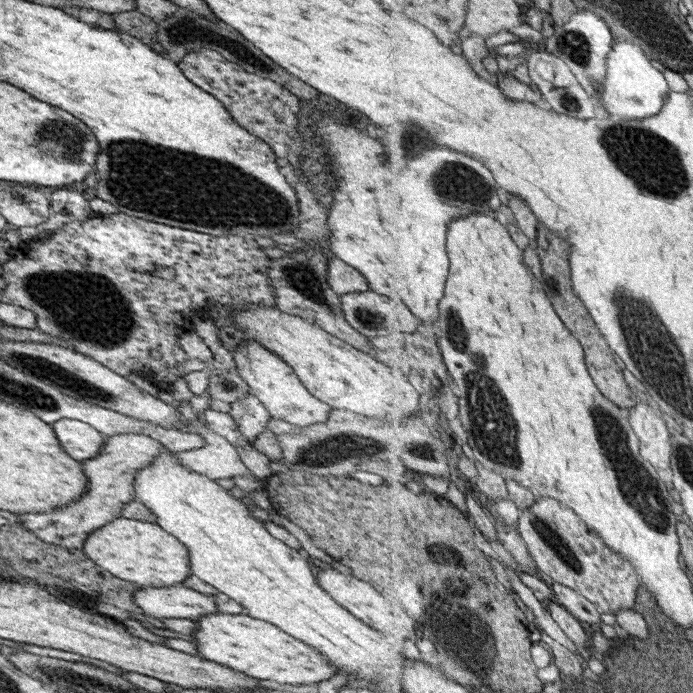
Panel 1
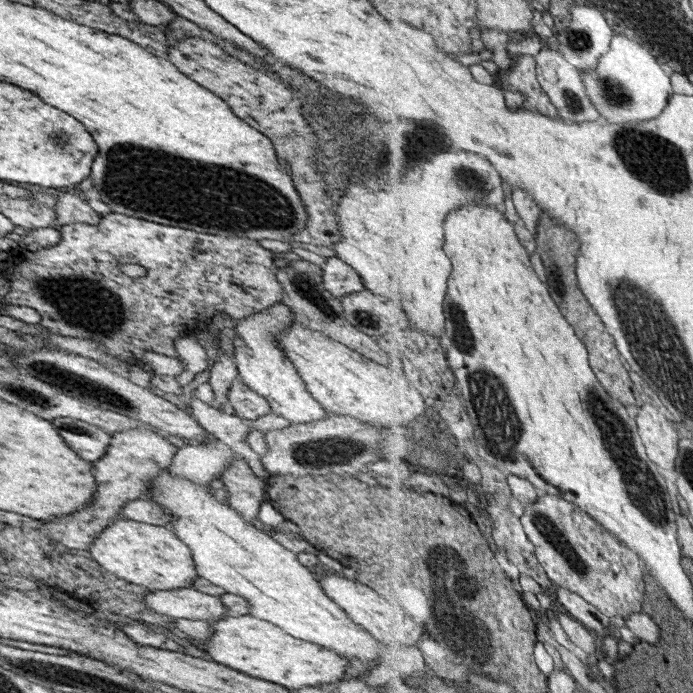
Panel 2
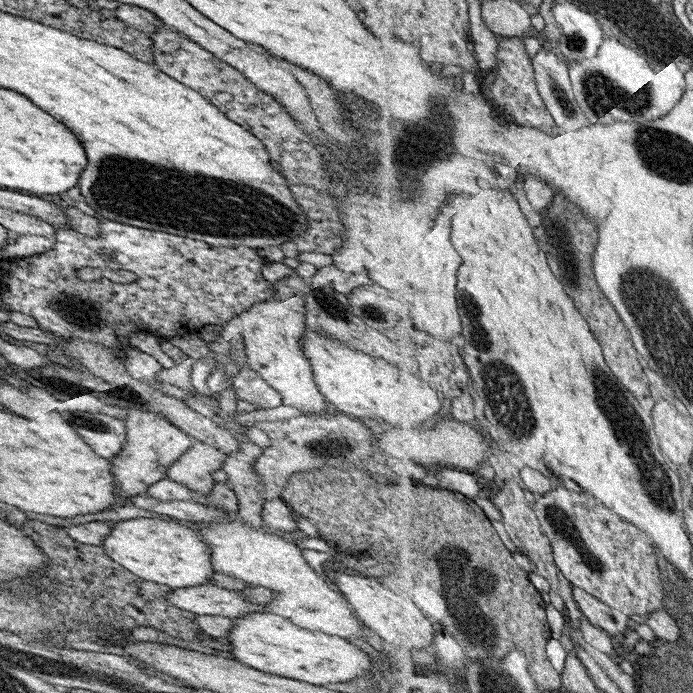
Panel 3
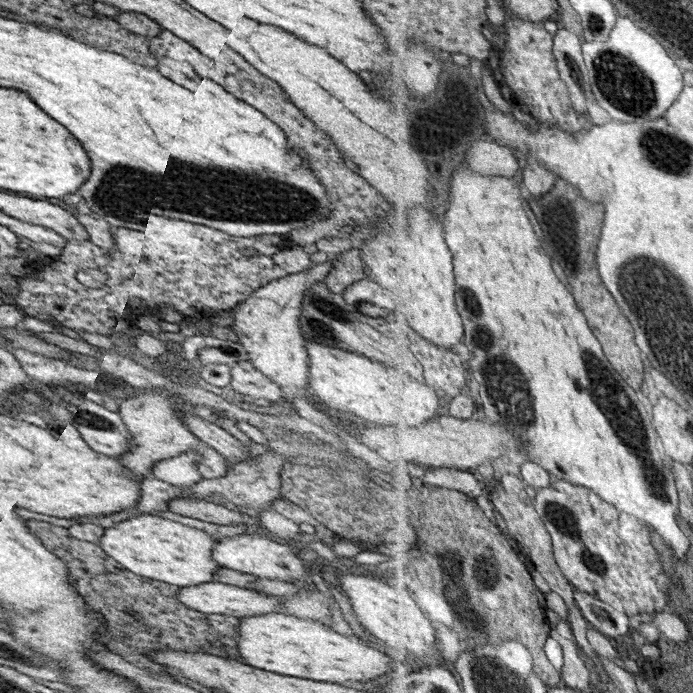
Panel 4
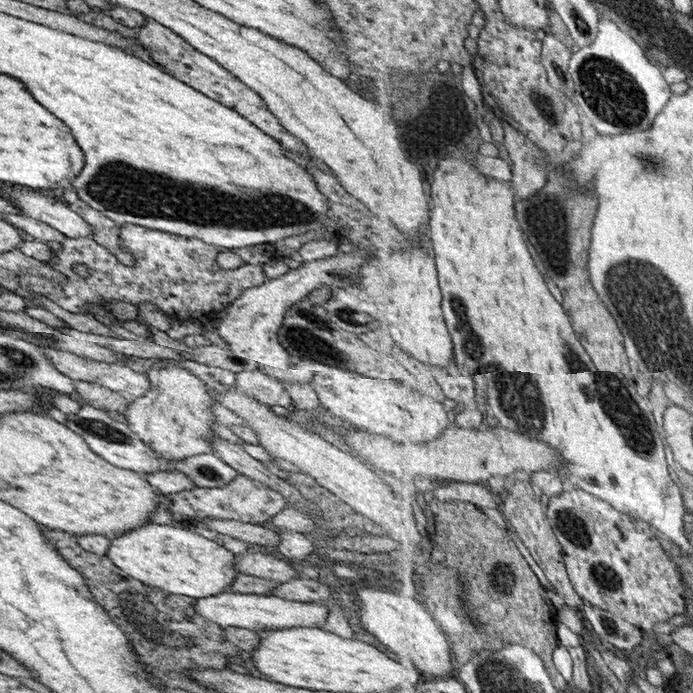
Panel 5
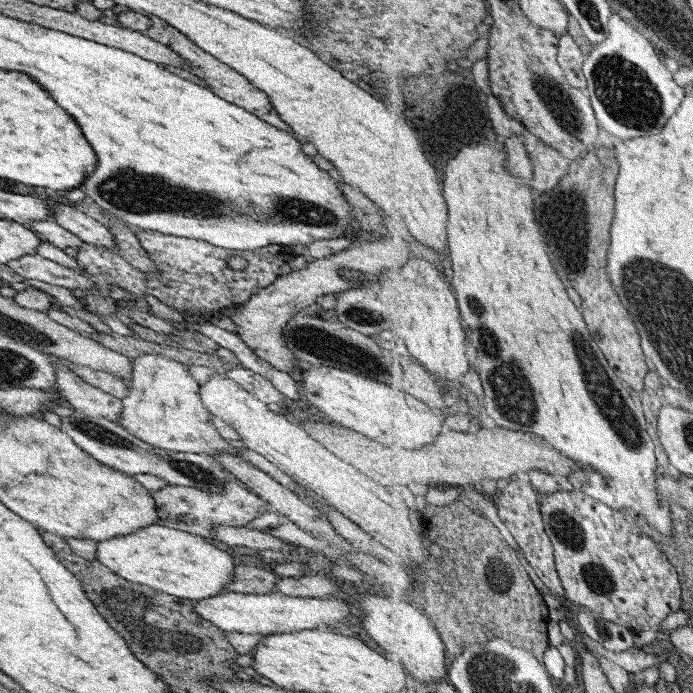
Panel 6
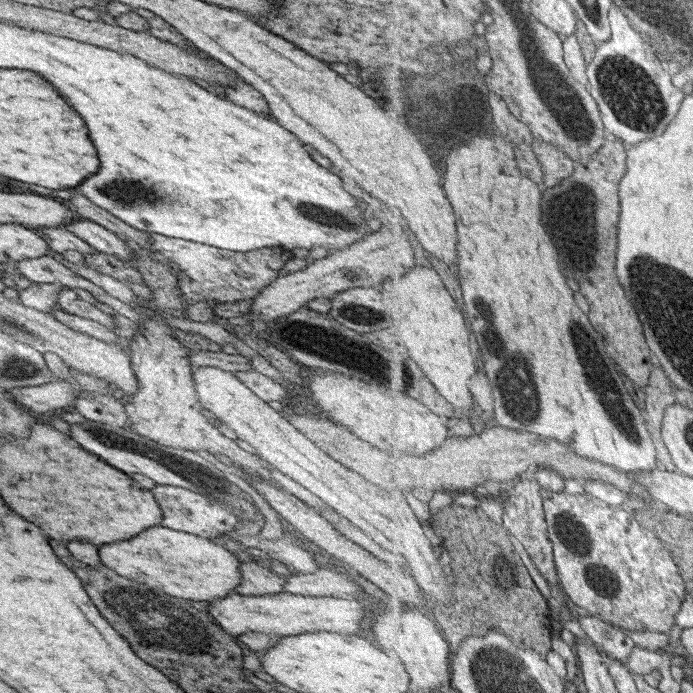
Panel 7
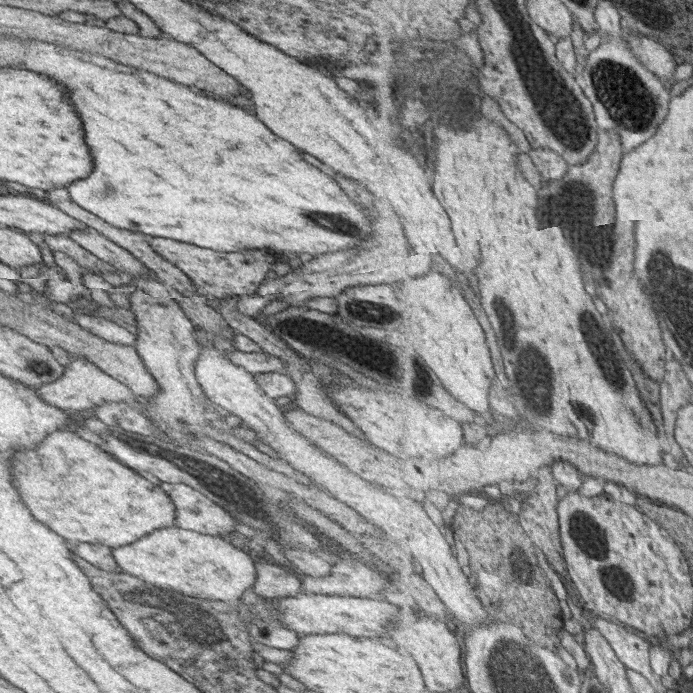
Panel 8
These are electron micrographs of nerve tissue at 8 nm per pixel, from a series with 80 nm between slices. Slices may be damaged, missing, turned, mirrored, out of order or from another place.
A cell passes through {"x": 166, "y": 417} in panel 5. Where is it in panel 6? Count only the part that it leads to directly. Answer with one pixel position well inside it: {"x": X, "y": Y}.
{"x": 163, "y": 408}

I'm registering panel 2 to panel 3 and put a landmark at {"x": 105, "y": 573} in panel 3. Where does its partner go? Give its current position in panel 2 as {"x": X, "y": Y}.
{"x": 96, "y": 578}

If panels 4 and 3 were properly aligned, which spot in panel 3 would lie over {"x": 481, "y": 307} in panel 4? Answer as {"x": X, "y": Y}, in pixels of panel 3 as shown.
{"x": 485, "y": 311}

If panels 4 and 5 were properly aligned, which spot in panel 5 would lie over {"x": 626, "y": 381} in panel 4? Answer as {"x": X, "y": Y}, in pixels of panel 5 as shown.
{"x": 632, "y": 390}

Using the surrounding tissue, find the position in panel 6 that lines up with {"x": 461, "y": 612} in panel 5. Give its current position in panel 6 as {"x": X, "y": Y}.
{"x": 450, "y": 612}

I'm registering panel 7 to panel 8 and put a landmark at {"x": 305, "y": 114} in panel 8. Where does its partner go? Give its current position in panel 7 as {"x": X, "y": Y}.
{"x": 316, "y": 113}

